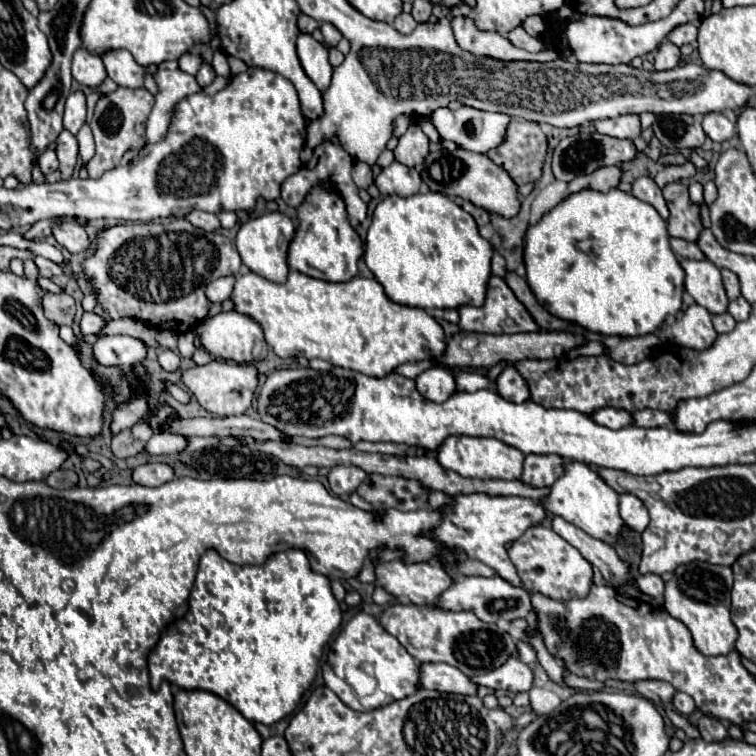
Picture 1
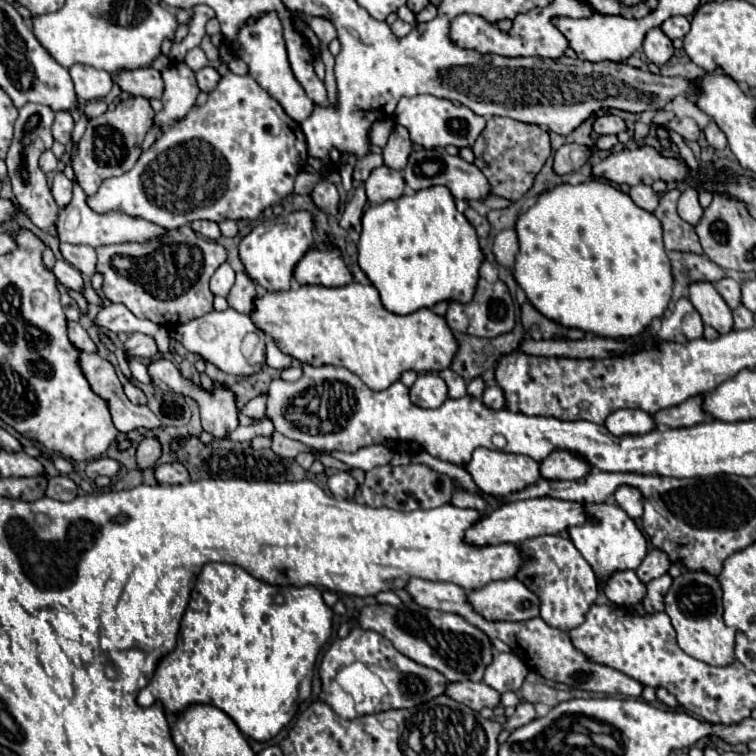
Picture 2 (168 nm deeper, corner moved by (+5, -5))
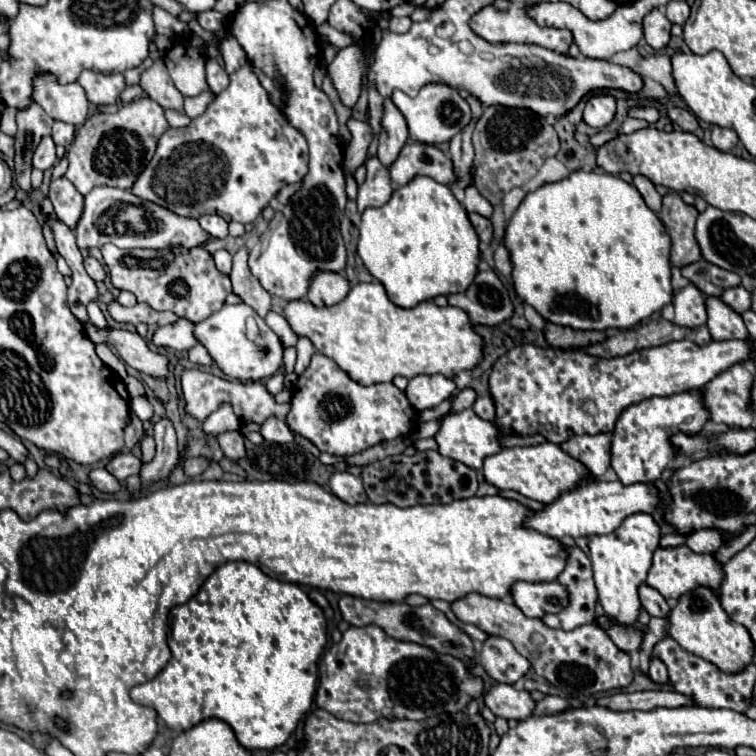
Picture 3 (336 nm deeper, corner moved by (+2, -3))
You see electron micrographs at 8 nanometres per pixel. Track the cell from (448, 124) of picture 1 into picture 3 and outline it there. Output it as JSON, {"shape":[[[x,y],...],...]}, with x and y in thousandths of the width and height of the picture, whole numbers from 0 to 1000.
{"shape":[[[565,111],[557,116],[554,127],[549,127],[549,130],[538,127],[536,122],[522,119],[517,132],[536,153],[536,159],[541,164],[541,180],[549,188],[560,188],[560,190],[594,188],[604,175],[610,175],[626,159],[620,135],[612,132],[607,127],[607,122],[602,122],[602,116],[591,116],[589,111]]]}

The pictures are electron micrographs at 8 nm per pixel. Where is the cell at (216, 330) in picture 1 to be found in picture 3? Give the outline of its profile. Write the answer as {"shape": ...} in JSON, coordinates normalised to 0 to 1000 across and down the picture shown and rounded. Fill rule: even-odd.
{"shape":[[[321,399],[311,402],[311,405],[298,402],[292,410],[287,410],[284,415],[279,415],[269,426],[258,429],[255,444],[276,463],[279,474],[284,476],[284,481],[300,497],[308,497],[313,503],[353,503],[374,481],[374,471],[372,471],[374,460],[366,452],[366,442],[351,429],[348,421],[343,421],[343,415],[332,405],[327,405]],[[329,418],[337,421],[340,429],[343,429],[343,434],[345,434],[343,452],[332,452],[324,444],[324,426],[327,426]],[[345,450],[351,450],[351,452],[345,452]]]}

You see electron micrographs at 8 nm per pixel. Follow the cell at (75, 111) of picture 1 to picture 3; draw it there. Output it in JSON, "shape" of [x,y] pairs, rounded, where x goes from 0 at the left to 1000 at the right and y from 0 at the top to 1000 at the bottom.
{"shape":[[[73,161],[70,164],[70,188],[73,190],[91,193],[97,180],[99,180],[99,167],[97,164],[89,164],[89,161]]]}

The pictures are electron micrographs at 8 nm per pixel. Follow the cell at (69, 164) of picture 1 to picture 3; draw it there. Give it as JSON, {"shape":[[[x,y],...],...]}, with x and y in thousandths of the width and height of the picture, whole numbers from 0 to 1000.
{"shape":[[[86,233],[67,241],[65,265],[70,267],[70,275],[78,291],[83,291],[91,302],[99,302],[110,278],[110,259]]]}

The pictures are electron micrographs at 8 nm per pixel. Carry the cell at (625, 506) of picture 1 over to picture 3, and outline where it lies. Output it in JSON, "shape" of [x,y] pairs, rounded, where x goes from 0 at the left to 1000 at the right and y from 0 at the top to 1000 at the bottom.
{"shape":[[[925,516],[885,526],[856,526],[827,540],[813,561],[808,582],[808,619],[816,624],[819,638],[832,643],[843,638],[864,640],[872,635],[880,614],[893,603],[888,587],[882,587],[882,577],[888,577],[888,571],[927,571],[935,558],[935,545],[925,540]]]}

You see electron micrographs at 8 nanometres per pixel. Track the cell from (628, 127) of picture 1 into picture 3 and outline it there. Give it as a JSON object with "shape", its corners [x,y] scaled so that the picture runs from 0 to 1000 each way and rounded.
{"shape":[[[784,127],[774,140],[771,159],[784,169],[798,169],[813,156],[813,132],[808,127]]]}

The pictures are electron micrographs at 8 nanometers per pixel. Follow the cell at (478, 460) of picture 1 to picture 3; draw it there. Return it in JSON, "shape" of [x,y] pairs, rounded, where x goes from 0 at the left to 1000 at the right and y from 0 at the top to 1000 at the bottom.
{"shape":[[[718,585],[710,590],[681,590],[681,593],[668,593],[665,598],[649,601],[639,611],[639,630],[642,635],[660,646],[660,648],[681,648],[689,656],[705,659],[710,664],[729,664],[739,656],[739,651],[758,648],[766,643],[766,635],[776,635],[776,624],[771,624],[771,614],[763,608],[755,608],[737,587]]]}

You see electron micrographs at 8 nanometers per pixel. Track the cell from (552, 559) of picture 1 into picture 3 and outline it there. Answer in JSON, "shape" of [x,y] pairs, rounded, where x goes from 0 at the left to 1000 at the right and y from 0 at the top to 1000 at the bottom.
{"shape":[[[747,722],[750,746],[747,754],[737,762],[737,770],[750,778],[753,799],[737,812],[718,815],[718,823],[726,831],[758,833],[771,825],[782,825],[787,820],[787,799],[790,799],[790,778],[784,772],[782,741],[766,722]]]}

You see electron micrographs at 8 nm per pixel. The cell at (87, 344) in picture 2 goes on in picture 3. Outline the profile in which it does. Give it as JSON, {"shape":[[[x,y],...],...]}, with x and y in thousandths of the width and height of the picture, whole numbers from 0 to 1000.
{"shape":[[[126,455],[126,466],[128,466],[128,471],[136,476],[136,481],[142,481],[152,495],[157,495],[160,500],[168,497],[168,492],[165,492],[165,481],[163,481],[163,479],[144,463],[142,455]]]}

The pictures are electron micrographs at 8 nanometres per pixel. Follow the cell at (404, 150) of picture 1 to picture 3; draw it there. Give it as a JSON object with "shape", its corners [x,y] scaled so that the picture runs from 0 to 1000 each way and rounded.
{"shape":[[[512,130],[509,132],[509,153],[507,153],[507,169],[501,175],[501,201],[499,209],[507,220],[522,217],[528,209],[530,196],[541,185],[541,169],[533,156],[533,151],[525,146],[525,140]]]}

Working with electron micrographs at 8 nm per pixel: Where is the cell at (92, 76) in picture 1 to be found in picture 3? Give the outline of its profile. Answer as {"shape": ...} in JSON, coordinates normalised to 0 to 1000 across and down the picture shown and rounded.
{"shape":[[[110,93],[102,108],[110,114],[118,135],[128,140],[152,138],[160,119],[165,116],[163,98],[131,98],[123,93]]]}

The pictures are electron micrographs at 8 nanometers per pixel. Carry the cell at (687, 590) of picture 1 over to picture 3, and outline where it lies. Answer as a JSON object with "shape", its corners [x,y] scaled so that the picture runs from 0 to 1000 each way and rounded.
{"shape":[[[922,775],[919,780],[903,786],[888,812],[885,812],[885,833],[882,839],[909,862],[946,878],[951,886],[972,892],[980,889],[988,878],[996,873],[996,852],[991,836],[970,823],[962,810],[954,804],[951,788],[935,778],[935,775]]]}

